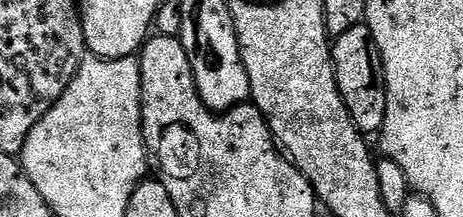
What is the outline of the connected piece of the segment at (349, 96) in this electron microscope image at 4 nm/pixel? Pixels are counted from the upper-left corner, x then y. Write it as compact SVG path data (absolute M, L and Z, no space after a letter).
M366 23L357 27L349 27L345 35L334 38L331 46L331 62L335 64L335 78L337 87L341 91L341 99L353 123L364 135L378 134L385 123L387 84L381 51L377 51L373 31L369 31Z

